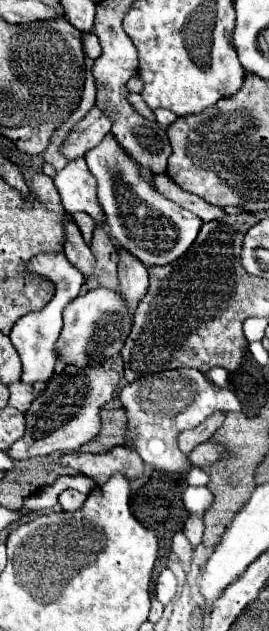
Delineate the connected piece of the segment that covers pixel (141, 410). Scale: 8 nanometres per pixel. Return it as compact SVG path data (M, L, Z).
M186 367L146 375L134 383L128 383L120 391L120 401L126 409L128 427L134 431L136 451L140 449L142 461L152 469L168 475L190 471L188 457L178 449L176 443L180 431L198 427L216 411L240 411L240 401L230 389L218 387L198 369Z

